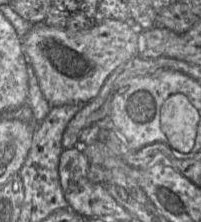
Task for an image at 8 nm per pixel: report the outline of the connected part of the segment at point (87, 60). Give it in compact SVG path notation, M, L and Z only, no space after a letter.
M106 19L88 30L76 33L40 22L32 25L30 31L21 39L28 63L33 68L45 99L51 107L61 107L64 105L87 104L96 98L105 81L115 69L138 55L139 33L142 30L133 27L129 22L114 19Z

